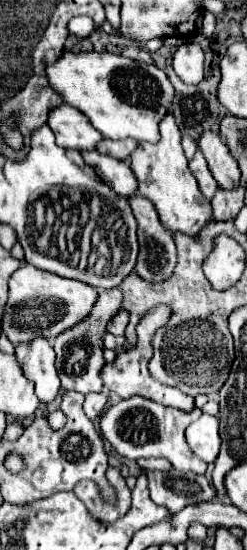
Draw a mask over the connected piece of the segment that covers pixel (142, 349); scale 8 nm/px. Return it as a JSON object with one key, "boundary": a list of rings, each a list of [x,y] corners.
{"boundary":[[[165,305],[155,307],[147,317],[143,317],[141,323],[139,323],[139,327],[137,327],[137,333],[139,333],[137,345],[131,347],[129,351],[117,353],[115,361],[105,363],[103,369],[101,369],[101,379],[103,379],[103,385],[105,385],[109,391],[117,393],[121,399],[127,399],[127,397],[133,397],[133,395],[143,395],[143,397],[153,399],[153,401],[157,401],[157,403],[173,405],[173,407],[179,407],[179,409],[183,409],[183,411],[191,411],[191,409],[193,409],[193,397],[181,393],[179,389],[173,389],[173,387],[167,387],[167,385],[163,385],[163,383],[153,381],[153,377],[149,375],[149,369],[147,369],[147,363],[149,363],[149,359],[151,359],[151,355],[153,355],[153,349],[151,349],[151,335],[153,335],[159,327],[163,327],[163,325],[167,323],[167,319],[169,319],[169,309],[167,309]]]}

